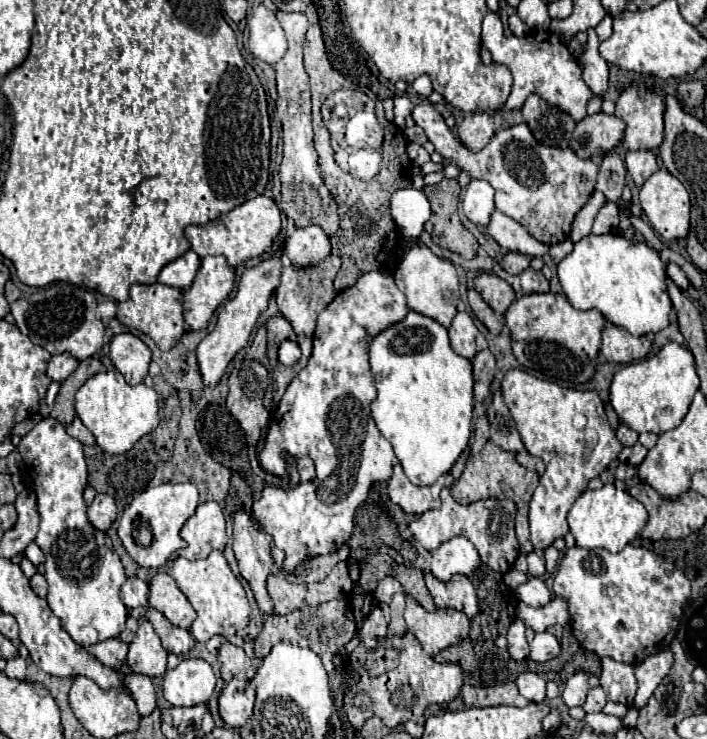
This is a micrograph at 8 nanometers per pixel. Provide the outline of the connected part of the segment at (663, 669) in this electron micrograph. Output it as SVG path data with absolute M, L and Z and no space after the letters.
M665 649L661 653L649 655L645 661L635 665L635 677L637 677L639 689L637 689L633 705L637 709L641 709L649 701L649 697L653 695L653 691L657 689L661 679L669 673L671 663L673 663L673 655L671 655L671 651Z

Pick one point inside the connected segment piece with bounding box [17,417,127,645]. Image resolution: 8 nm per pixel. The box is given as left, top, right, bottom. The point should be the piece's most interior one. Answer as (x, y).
(84, 574)

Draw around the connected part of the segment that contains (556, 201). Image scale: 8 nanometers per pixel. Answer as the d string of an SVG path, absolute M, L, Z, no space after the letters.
M429 101L419 103L413 109L413 119L423 127L425 135L443 159L457 163L457 167L467 171L473 179L485 179L495 189L497 211L515 219L541 243L553 245L569 237L575 215L595 189L599 167L591 159L579 159L571 149L545 147L537 143L525 123L495 133L483 149L471 151L453 135L441 113Z

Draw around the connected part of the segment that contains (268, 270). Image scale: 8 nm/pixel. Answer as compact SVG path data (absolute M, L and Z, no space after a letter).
M277 249L277 253L273 257L257 263L255 267L249 267L243 273L243 277L239 279L235 297L221 307L221 311L217 315L215 329L197 345L197 365L199 365L199 373L201 373L205 387L215 387L221 381L229 361L249 343L251 331L257 323L257 317L267 309L269 297L279 285L281 267L283 267L281 259L283 259L283 253L281 253L281 249Z

